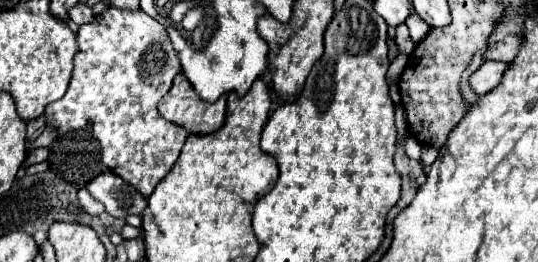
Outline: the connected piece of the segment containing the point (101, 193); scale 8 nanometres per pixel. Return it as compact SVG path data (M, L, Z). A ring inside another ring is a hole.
M104 172L96 176L86 188L96 200L106 206L106 212L114 218L126 218L130 214L142 216L144 208L148 206L148 200L114 172Z

